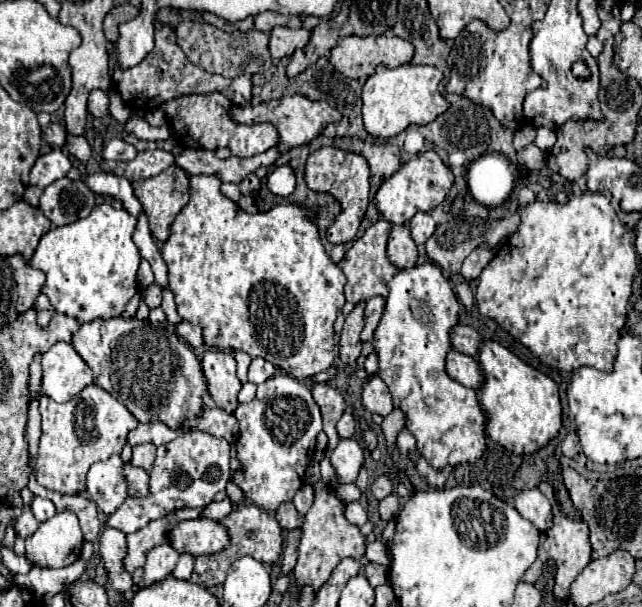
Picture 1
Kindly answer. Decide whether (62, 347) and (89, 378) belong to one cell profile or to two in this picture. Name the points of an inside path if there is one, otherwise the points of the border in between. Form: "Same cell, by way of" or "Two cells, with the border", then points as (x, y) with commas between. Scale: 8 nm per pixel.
Same cell, by way of (82, 377)

